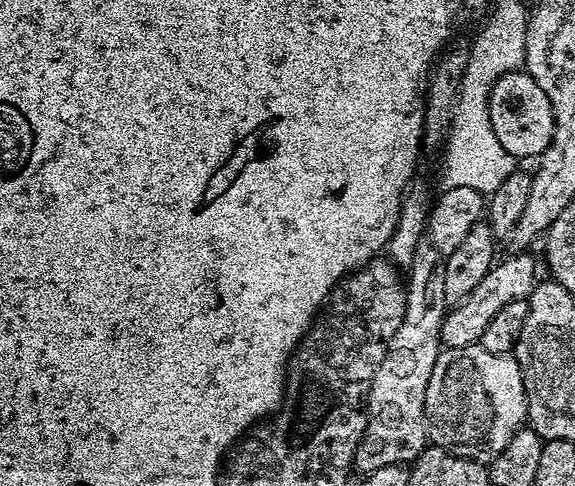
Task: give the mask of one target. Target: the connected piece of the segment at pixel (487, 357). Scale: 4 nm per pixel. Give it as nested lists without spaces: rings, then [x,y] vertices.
[[[480,344],[442,349],[425,397],[425,429],[432,445],[488,464],[511,444],[511,436],[526,425],[528,416],[523,376],[512,354],[487,352]]]

